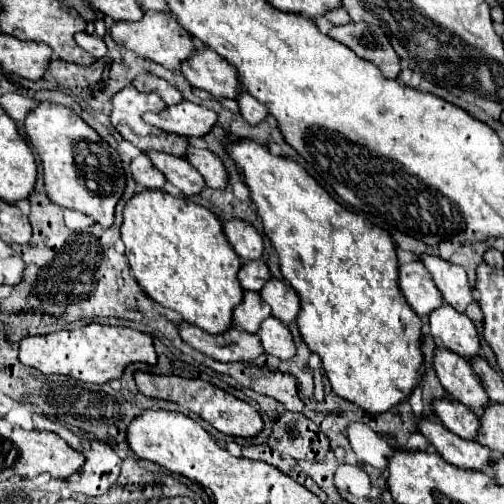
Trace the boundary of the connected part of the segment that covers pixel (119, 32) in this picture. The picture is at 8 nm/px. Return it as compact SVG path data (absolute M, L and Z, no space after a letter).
M146 11L146 15L138 23L116 21L110 27L110 35L118 45L136 51L136 55L144 55L144 59L152 59L154 63L160 63L162 67L176 73L180 71L180 63L188 59L188 55L194 51L190 33L184 31L170 13L162 13L162 11Z

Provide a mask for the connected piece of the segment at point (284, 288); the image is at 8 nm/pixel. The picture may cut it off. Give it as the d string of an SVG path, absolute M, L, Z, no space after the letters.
M272 277L260 291L260 297L264 299L264 303L268 303L272 307L272 315L276 319L280 319L282 323L288 325L290 321L296 319L298 309L300 309L300 299L298 299L296 291L292 291L292 287L288 287L286 281Z

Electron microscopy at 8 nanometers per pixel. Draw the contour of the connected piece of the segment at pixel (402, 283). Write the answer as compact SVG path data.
M420 261L400 265L398 287L418 317L430 315L444 301L440 291L432 283L428 271L424 269L424 265L420 265Z

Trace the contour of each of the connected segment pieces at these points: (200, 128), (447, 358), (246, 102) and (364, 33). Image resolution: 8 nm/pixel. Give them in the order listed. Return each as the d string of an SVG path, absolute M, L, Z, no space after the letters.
M182 101L158 113L148 111L142 115L142 119L158 129L178 133L182 137L202 137L216 123L216 113L190 101Z
M436 347L432 367L434 367L442 387L446 389L446 393L452 399L464 403L474 413L480 413L482 407L486 407L488 395L484 393L484 387L482 387L478 375L472 371L470 363L464 357L456 355L450 349Z
M246 91L238 93L236 99L238 107L240 107L240 115L250 123L250 125L258 125L268 117L268 109L262 103L256 103L256 99L252 95L248 95Z
M350 23L342 27L332 27L328 35L350 47L358 57L374 63L386 79L398 77L400 73L398 55L380 27L368 23Z

